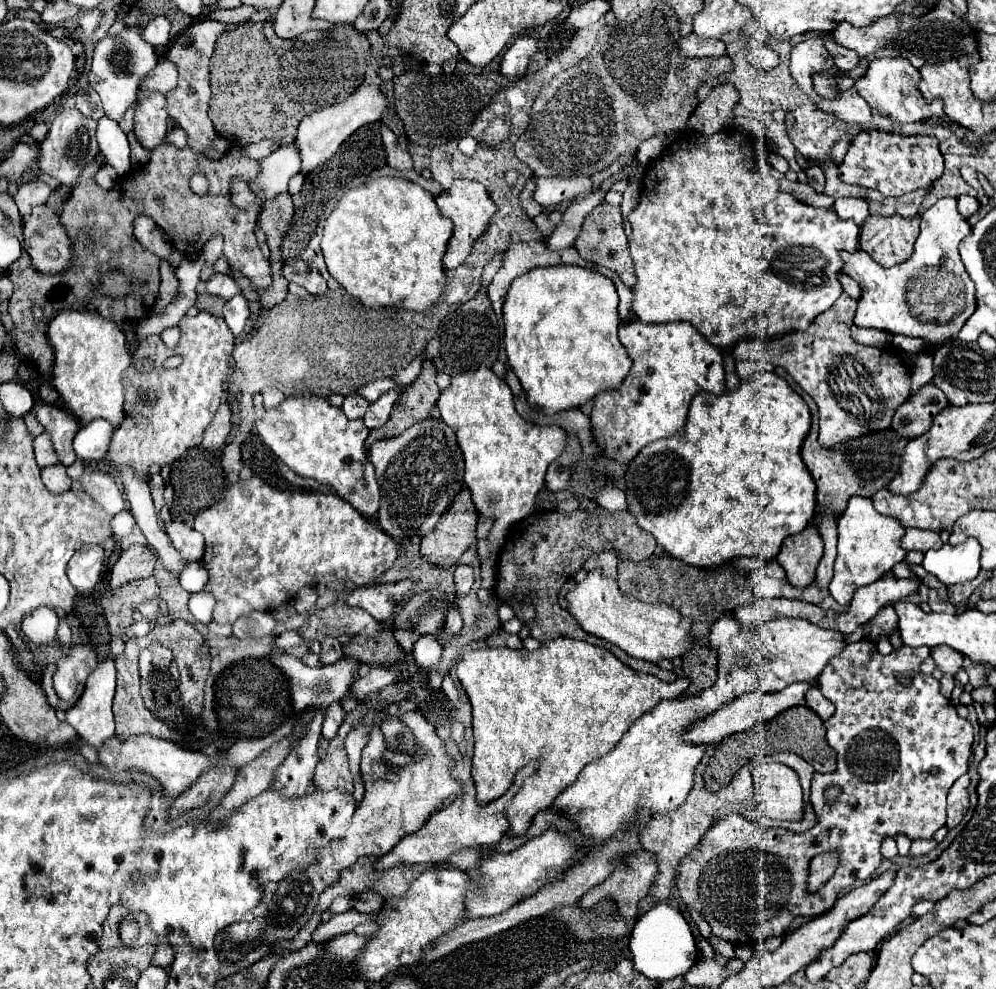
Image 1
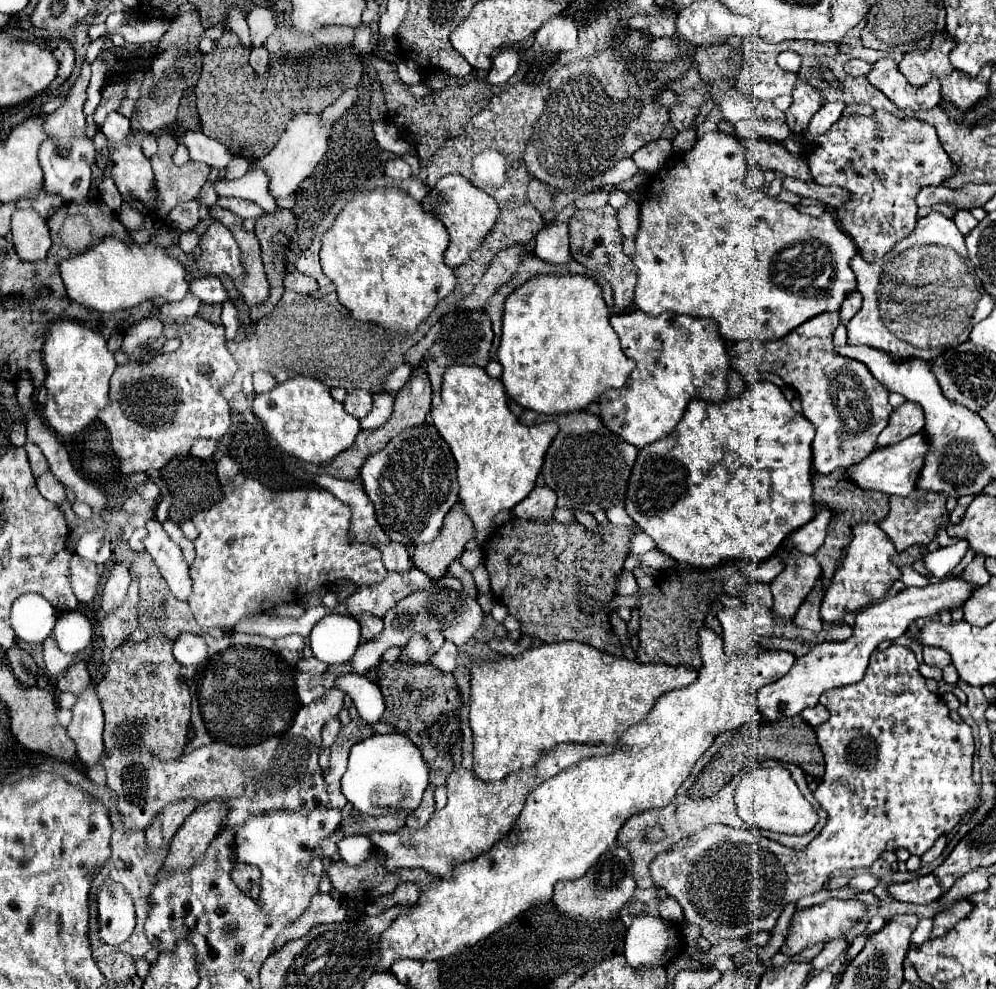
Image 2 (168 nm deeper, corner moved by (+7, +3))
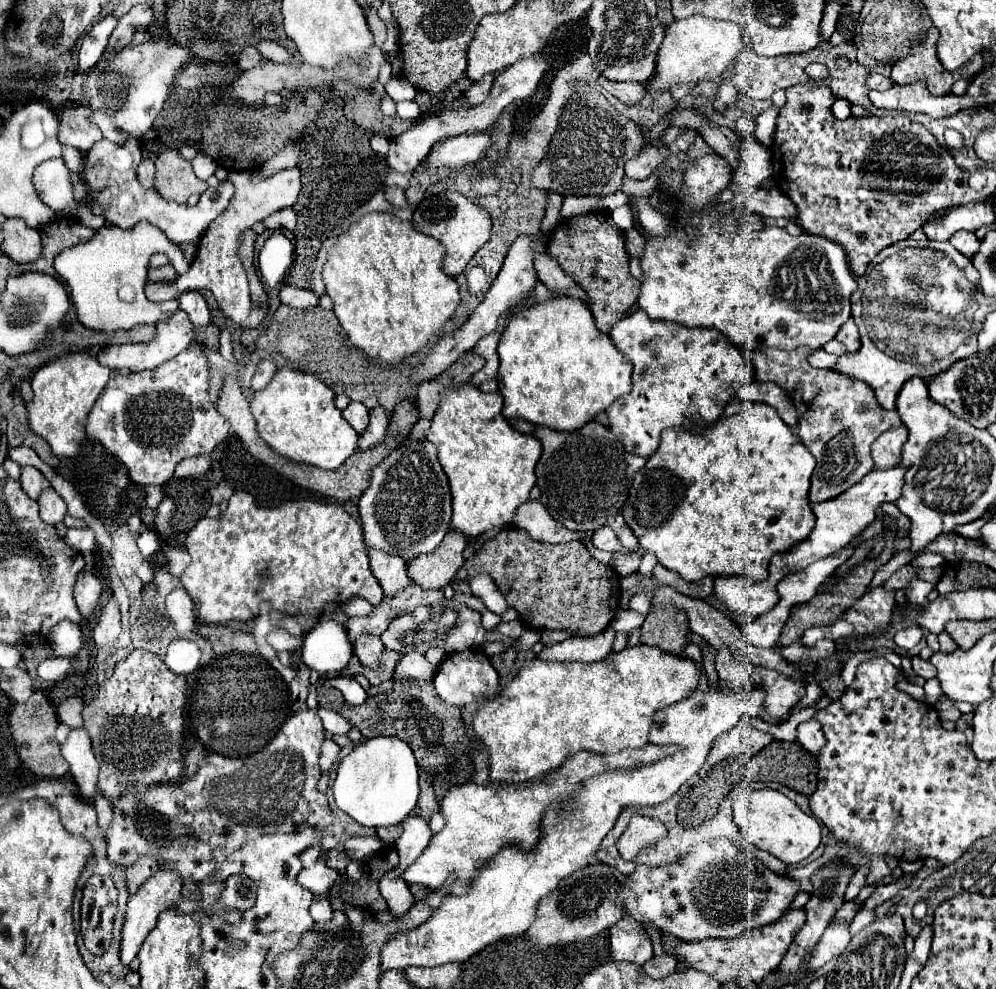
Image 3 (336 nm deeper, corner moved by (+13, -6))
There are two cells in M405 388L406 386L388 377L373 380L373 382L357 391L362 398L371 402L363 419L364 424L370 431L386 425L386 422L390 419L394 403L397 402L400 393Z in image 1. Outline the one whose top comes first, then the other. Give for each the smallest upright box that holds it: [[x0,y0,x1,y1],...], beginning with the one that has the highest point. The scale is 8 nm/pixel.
[[357,377,406,402],[363,390,400,431]]

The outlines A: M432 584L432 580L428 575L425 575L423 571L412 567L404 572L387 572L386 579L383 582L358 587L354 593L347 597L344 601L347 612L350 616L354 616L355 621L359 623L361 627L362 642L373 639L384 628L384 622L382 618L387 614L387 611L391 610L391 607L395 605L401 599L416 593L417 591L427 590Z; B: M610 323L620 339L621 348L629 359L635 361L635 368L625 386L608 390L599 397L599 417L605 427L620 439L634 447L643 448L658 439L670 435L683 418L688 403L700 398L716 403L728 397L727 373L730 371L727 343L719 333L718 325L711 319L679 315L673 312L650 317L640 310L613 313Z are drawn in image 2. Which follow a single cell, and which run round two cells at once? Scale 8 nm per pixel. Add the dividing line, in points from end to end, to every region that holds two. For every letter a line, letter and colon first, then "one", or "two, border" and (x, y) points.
A: two, border (354, 616), (361, 613), (369, 613), (381, 618)
B: one

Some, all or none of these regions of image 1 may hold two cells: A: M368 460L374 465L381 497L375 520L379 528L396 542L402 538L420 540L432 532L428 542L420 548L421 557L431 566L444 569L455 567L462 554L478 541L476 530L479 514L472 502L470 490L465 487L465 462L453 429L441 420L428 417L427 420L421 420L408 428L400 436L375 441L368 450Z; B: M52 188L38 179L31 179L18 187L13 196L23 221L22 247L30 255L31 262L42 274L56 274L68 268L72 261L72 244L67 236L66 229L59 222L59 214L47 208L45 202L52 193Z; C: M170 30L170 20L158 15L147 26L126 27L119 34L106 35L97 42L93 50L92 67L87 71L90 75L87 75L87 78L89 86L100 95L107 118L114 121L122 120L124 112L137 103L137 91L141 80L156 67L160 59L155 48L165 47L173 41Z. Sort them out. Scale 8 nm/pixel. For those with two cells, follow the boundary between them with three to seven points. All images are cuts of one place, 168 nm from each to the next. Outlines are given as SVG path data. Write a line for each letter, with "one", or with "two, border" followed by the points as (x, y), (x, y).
A: two, border (464, 486), (439, 518), (433, 527), (433, 531)
B: two, border (44, 205), (36, 204), (30, 210), (29, 216), (23, 221)
C: two, border (139, 28), (140, 35), (155, 47)

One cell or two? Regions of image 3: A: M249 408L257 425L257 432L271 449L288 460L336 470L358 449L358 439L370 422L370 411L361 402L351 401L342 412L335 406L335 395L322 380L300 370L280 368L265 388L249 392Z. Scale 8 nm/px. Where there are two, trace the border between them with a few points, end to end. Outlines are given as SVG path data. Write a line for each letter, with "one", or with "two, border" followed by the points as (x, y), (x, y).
A: two, border (342, 412), (342, 417), (360, 434)

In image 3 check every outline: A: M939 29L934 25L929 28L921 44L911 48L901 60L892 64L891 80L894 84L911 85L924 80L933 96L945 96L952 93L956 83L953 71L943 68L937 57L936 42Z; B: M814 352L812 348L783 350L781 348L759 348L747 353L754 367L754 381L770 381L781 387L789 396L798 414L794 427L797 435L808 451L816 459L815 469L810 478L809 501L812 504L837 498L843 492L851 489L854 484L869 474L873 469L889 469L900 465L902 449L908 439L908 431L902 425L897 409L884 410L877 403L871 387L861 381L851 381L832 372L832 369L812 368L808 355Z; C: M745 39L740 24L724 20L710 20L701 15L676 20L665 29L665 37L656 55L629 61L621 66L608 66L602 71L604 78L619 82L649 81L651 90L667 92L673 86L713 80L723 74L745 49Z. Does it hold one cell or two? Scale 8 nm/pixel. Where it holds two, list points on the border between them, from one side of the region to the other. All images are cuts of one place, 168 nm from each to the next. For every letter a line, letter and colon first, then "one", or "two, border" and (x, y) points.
A: one
B: two, border (901, 425), (887, 429), (870, 446), (869, 449), (874, 468)
C: two, border (656, 55), (654, 68), (648, 80)

